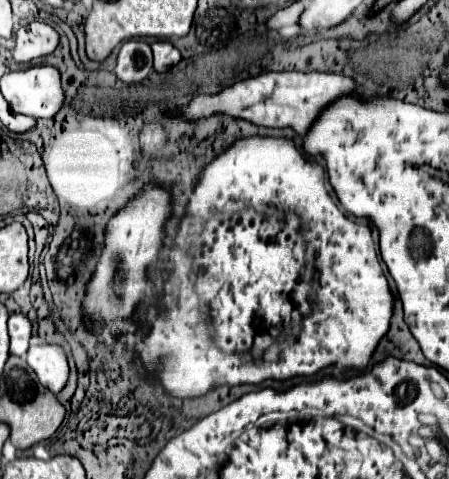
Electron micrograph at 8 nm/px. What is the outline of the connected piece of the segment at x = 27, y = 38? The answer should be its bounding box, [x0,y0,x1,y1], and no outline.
[13,22,59,62]

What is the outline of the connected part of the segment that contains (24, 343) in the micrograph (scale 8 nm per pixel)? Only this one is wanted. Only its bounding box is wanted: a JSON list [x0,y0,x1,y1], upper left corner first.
[9,312,33,356]

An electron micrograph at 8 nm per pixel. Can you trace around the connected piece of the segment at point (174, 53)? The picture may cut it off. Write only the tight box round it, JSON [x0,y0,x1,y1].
[151,42,181,72]

